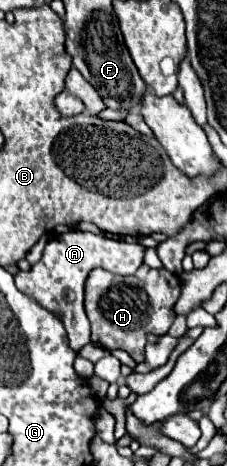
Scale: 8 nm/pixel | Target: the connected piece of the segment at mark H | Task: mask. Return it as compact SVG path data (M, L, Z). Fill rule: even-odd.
M142 265L134 275L122 277L104 269L94 269L86 279L86 315L92 323L92 341L104 349L124 349L136 363L144 361L146 333L164 335L172 321L172 307L180 297L178 275L166 269Z

